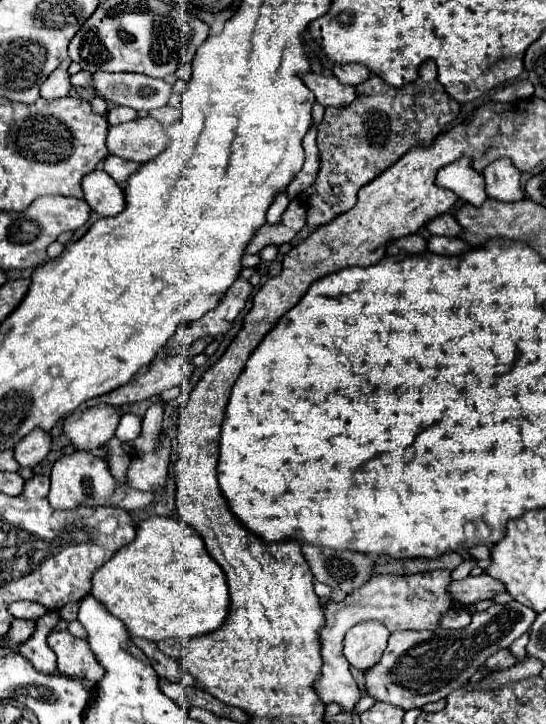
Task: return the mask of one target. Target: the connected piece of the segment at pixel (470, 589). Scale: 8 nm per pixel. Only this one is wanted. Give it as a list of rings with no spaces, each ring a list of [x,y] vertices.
[[[480,574],[480,576],[468,576],[462,582],[452,582],[450,592],[454,602],[460,602],[462,606],[476,604],[480,600],[494,598],[500,592],[506,592],[506,586],[502,586],[496,578],[490,578],[490,574]]]

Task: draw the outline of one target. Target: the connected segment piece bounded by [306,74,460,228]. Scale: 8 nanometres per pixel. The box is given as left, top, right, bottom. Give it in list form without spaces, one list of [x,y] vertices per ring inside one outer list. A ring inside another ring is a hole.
[[[370,76],[364,84],[356,88],[356,100],[346,108],[326,108],[324,120],[318,124],[318,150],[320,150],[320,172],[314,180],[314,184],[308,190],[308,212],[306,212],[306,226],[322,226],[334,220],[338,214],[350,210],[356,204],[356,192],[374,180],[378,174],[382,174],[388,166],[398,162],[412,146],[416,144],[432,144],[432,140],[448,128],[452,122],[456,122],[460,106],[454,98],[450,98],[444,90],[444,86],[434,80],[422,80],[410,82],[404,88],[394,88],[386,84],[378,76]]]

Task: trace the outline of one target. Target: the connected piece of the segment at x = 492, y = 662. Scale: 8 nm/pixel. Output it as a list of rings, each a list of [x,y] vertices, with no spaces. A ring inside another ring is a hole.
[[[506,648],[506,650],[498,650],[498,654],[492,654],[486,662],[488,662],[490,670],[506,670],[506,668],[518,664],[518,658],[510,652],[510,648]]]

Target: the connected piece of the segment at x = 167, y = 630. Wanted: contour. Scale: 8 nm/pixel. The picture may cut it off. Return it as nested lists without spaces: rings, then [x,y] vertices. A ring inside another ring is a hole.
[[[150,516],[138,524],[136,538],[128,546],[120,548],[102,568],[94,572],[92,594],[110,610],[110,614],[126,624],[130,636],[152,642],[210,634],[226,622],[230,606],[226,576],[206,552],[202,536],[190,528],[188,522],[182,522],[182,518],[166,516]]]

